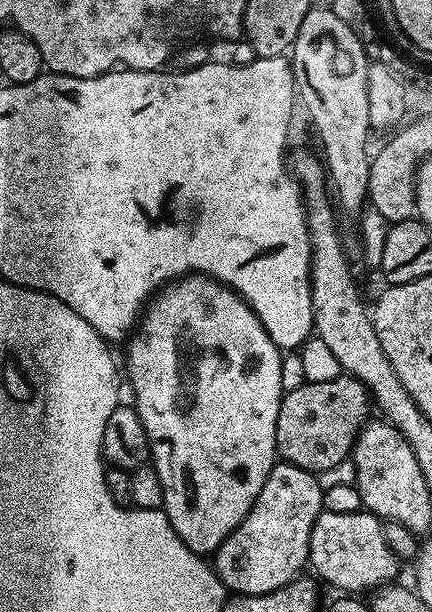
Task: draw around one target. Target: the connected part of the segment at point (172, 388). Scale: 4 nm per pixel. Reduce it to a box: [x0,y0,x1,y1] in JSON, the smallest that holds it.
[126,273,284,557]

